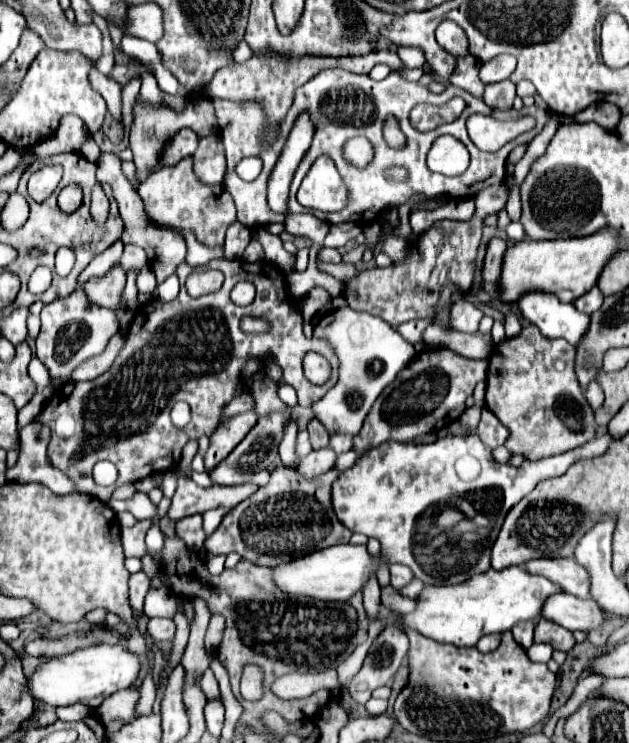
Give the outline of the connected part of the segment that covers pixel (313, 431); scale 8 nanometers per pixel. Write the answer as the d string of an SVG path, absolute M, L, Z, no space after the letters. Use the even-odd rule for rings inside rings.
M311 419L311 421L309 421L307 431L309 431L309 439L311 439L313 449L323 449L323 447L327 447L327 443L329 443L329 433L325 431L325 427L321 427L321 423L319 423L317 419Z

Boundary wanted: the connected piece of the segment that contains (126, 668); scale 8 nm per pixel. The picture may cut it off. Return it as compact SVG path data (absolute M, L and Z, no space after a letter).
M95 645L85 649L75 649L71 653L53 657L41 663L31 677L27 677L27 691L37 703L51 707L65 707L73 703L83 703L91 709L97 709L101 701L115 693L117 689L127 689L137 679L139 657L121 645Z

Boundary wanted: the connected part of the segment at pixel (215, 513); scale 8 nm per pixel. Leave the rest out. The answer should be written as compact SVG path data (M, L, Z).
M213 509L213 511L203 513L203 529L205 529L207 537L217 529L219 521L221 521L221 509Z

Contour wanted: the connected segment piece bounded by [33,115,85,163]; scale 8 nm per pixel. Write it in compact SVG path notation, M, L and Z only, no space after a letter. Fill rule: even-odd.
M67 115L61 119L57 131L51 137L33 145L33 163L55 157L59 153L79 151L83 141L85 141L84 122L75 115Z

